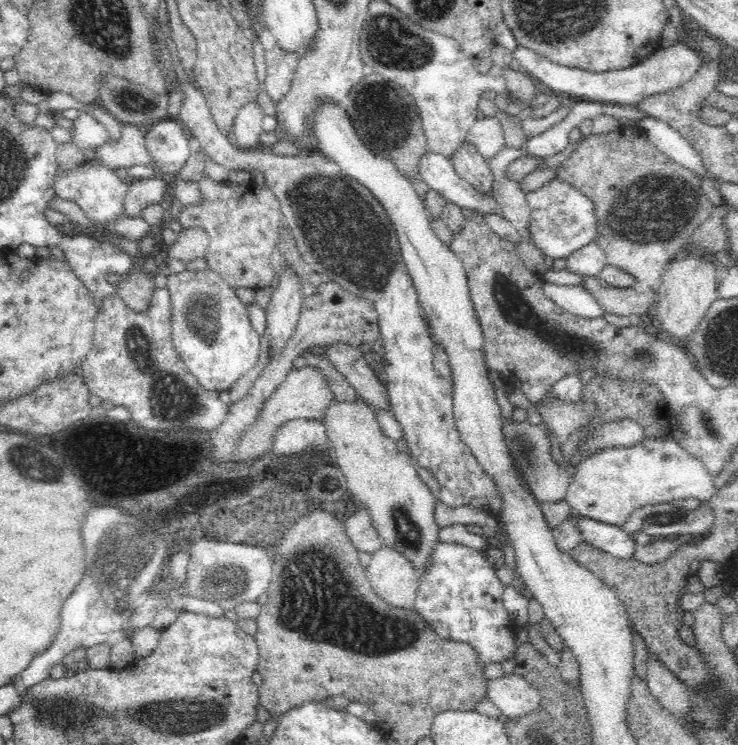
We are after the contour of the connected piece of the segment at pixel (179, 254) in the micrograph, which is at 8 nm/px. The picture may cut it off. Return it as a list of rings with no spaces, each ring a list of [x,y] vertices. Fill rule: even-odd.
[[[188,228],[176,235],[174,244],[166,249],[167,259],[178,260],[184,265],[197,258],[204,258],[209,246],[209,236],[203,228]]]

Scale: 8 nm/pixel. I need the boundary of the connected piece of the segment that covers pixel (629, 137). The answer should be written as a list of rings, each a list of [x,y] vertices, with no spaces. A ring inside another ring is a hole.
[[[622,127],[620,132],[614,132],[614,134],[591,135],[583,139],[576,146],[576,150],[557,167],[557,176],[562,181],[568,183],[568,185],[572,185],[572,187],[576,188],[576,191],[580,191],[582,195],[588,197],[593,202],[593,209],[597,218],[597,235],[595,241],[599,245],[599,248],[607,255],[607,265],[614,266],[620,270],[626,270],[626,274],[635,278],[638,287],[656,288],[660,283],[662,274],[664,274],[664,267],[684,248],[693,230],[696,230],[702,222],[706,222],[710,218],[715,205],[710,201],[710,198],[707,198],[703,194],[704,190],[702,189],[700,176],[696,176],[692,170],[687,169],[685,166],[672,161],[672,159],[660,153],[652,145],[652,142],[650,142],[650,138],[646,135],[646,132],[640,127]]]

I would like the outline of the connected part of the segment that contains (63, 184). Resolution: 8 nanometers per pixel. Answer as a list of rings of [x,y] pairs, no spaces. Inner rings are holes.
[[[86,160],[70,172],[57,172],[54,178],[54,192],[62,200],[73,200],[84,211],[88,220],[102,227],[106,223],[114,222],[123,216],[123,204],[129,190],[129,180],[122,180],[116,176],[111,168],[96,161]]]

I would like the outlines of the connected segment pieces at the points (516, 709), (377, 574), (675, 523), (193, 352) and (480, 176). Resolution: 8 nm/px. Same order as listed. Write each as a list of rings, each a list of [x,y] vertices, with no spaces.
[[[514,673],[488,680],[486,698],[508,717],[527,716],[542,707],[540,691]]]
[[[382,548],[374,554],[366,568],[366,576],[374,592],[390,606],[415,609],[418,591],[418,572],[404,558],[402,552],[393,548]]]
[[[701,501],[700,506],[694,510],[684,507],[674,507],[670,503],[640,506],[636,508],[622,528],[629,534],[634,535],[644,531],[653,538],[672,538],[674,536],[705,536],[714,526],[714,509],[710,501]]]
[[[185,269],[181,273],[170,273],[167,276],[165,288],[170,291],[172,301],[172,344],[176,345],[176,352],[185,362],[190,374],[193,374],[206,390],[229,390],[238,380],[256,364],[260,356],[260,334],[251,325],[248,318],[247,304],[240,301],[235,288],[230,286],[221,274],[216,271],[202,269],[192,271]]]
[[[464,142],[451,156],[456,173],[481,194],[493,194],[495,177],[482,154],[468,142]]]

